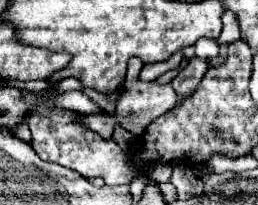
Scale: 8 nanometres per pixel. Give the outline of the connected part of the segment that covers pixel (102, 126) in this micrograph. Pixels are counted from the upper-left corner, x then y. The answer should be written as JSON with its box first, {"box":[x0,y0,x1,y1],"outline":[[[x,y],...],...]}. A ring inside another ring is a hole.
{"box":[84,59,176,139],"outline":[[[130,59],[128,63],[128,79],[130,81],[130,91],[126,91],[118,103],[116,103],[116,111],[114,113],[94,113],[94,115],[84,115],[84,123],[88,125],[88,129],[100,133],[104,139],[106,137],[112,137],[112,131],[114,131],[114,125],[122,125],[126,131],[130,133],[142,133],[156,117],[164,115],[166,111],[170,111],[176,103],[176,93],[172,89],[172,85],[156,85],[156,83],[142,83],[138,79],[138,73],[142,69],[142,63],[140,59]]]}

